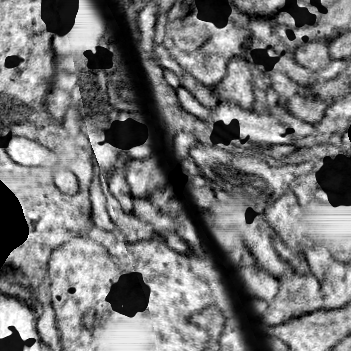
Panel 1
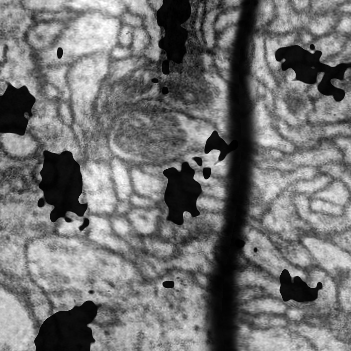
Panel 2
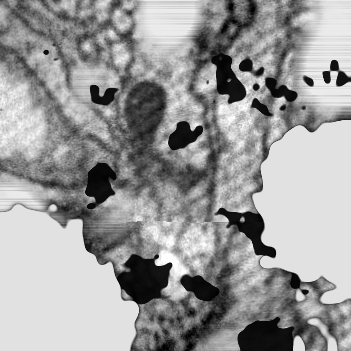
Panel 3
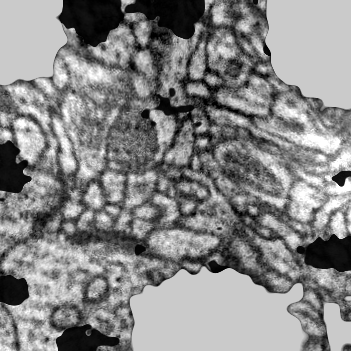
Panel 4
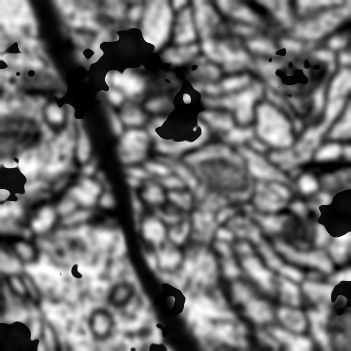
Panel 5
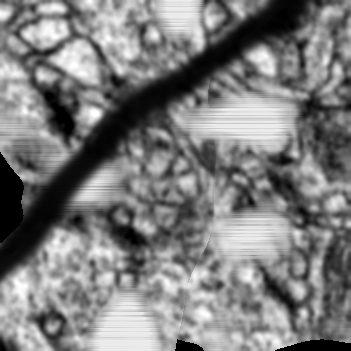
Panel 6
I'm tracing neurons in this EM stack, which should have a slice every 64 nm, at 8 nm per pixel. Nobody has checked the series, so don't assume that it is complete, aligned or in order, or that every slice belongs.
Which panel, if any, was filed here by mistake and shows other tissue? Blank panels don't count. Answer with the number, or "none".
3

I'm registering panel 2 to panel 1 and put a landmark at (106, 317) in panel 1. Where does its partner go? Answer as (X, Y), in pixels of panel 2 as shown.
(118, 314)

